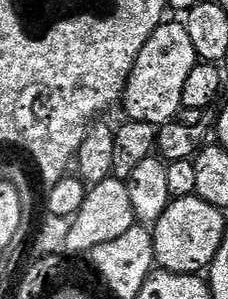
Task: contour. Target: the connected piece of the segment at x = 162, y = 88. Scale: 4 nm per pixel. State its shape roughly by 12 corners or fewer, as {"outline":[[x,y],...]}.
{"outline":[[165,20],[128,73],[122,107],[159,128],[198,64],[183,21]]}

